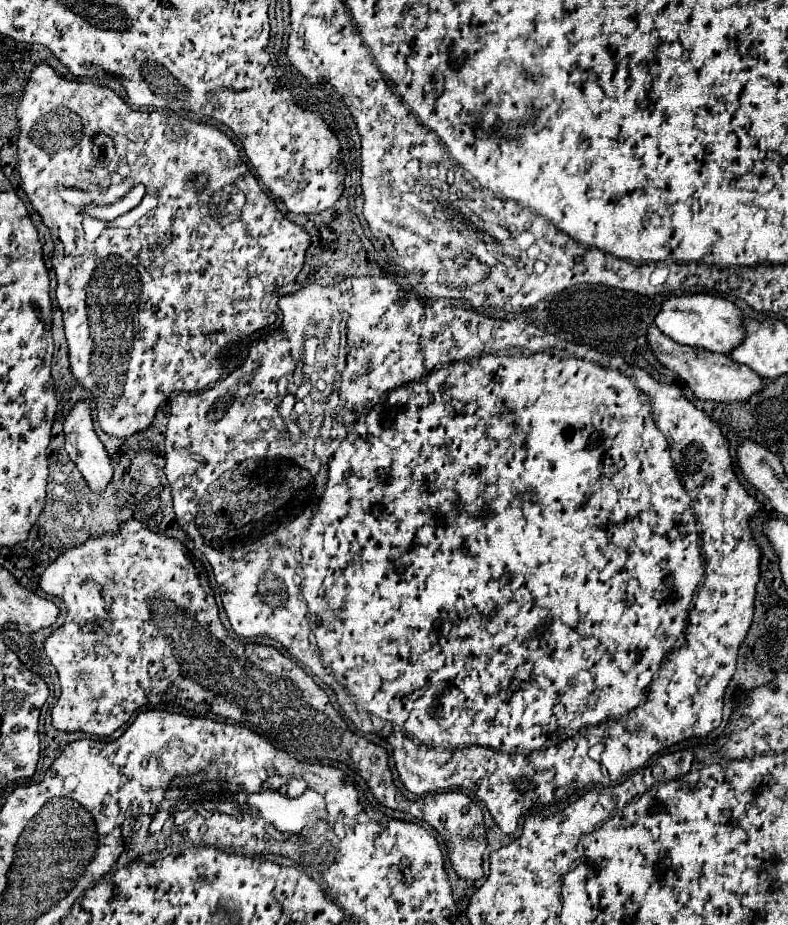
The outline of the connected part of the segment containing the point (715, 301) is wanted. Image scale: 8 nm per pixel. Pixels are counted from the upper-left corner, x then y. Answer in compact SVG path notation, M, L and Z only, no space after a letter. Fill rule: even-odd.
M699 292L699 294L687 294L687 296L669 296L661 304L659 314L655 316L655 324L679 344L729 354L735 346L741 344L745 336L741 328L741 316L743 312L733 302L721 296Z

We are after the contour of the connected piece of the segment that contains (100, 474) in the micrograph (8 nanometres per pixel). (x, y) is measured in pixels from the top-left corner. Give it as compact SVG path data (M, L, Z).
M79 398L77 404L73 406L73 410L67 412L67 416L63 420L63 434L65 434L65 450L67 450L69 458L75 462L75 466L79 468L79 472L83 474L83 478L87 480L87 484L91 486L91 490L95 490L95 492L105 490L105 486L109 484L109 480L113 476L113 468L111 468L109 456L107 456L101 440L95 434L91 406L89 406L87 398Z

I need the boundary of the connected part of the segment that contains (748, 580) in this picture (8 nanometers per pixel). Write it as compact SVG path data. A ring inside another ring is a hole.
M386 276L349 277L337 286L311 284L295 294L281 296L279 308L283 312L283 338L269 336L267 340L251 342L247 358L227 378L215 382L211 388L199 394L177 394L169 402L171 416L165 434L165 474L173 490L175 516L179 526L195 542L195 548L199 548L209 560L215 580L221 588L223 608L237 636L271 636L277 640L289 654L293 654L301 664L311 668L327 686L333 688L333 692L339 696L339 706L357 726L357 730L377 734L386 740L385 721L395 724L391 733L397 732L397 744L391 744L393 762L399 772L399 780L409 792L419 796L429 792L435 794L449 786L479 790L475 796L487 806L495 824L507 834L517 830L519 818L527 812L553 806L558 797L568 798L589 782L603 786L613 784L623 774L641 768L659 750L679 744L687 738L703 738L721 724L723 694L731 676L735 674L737 650L747 636L753 618L761 554L747 522L761 508L761 504L739 484L731 466L729 442L721 434L719 426L705 412L695 408L683 396L677 384L655 382L646 370L629 365L621 356L614 354L599 350L591 350L591 354L583 356L571 354L569 341L557 340L557 336L549 336L535 324L527 322L525 312L531 308L507 312L505 308L469 306L467 302L453 302L449 298L421 298L403 290ZM334 321L339 324L340 332L336 369L341 377L341 402L347 404L347 388L381 388L381 396L391 392L383 402L373 402L373 408L365 414L365 418L349 424L349 436L333 454L317 454L317 448L313 448L309 442L301 442L285 426L285 420L293 416L295 404L299 401L294 395L283 392L288 390L290 382L279 387L279 381L289 381L288 376L293 376L297 363L305 353L304 342L320 335L321 329L322 339L328 337L327 332L333 331ZM683 628L685 644L675 650L675 642L683 634ZM607 718L613 718L613 722L595 726Z

